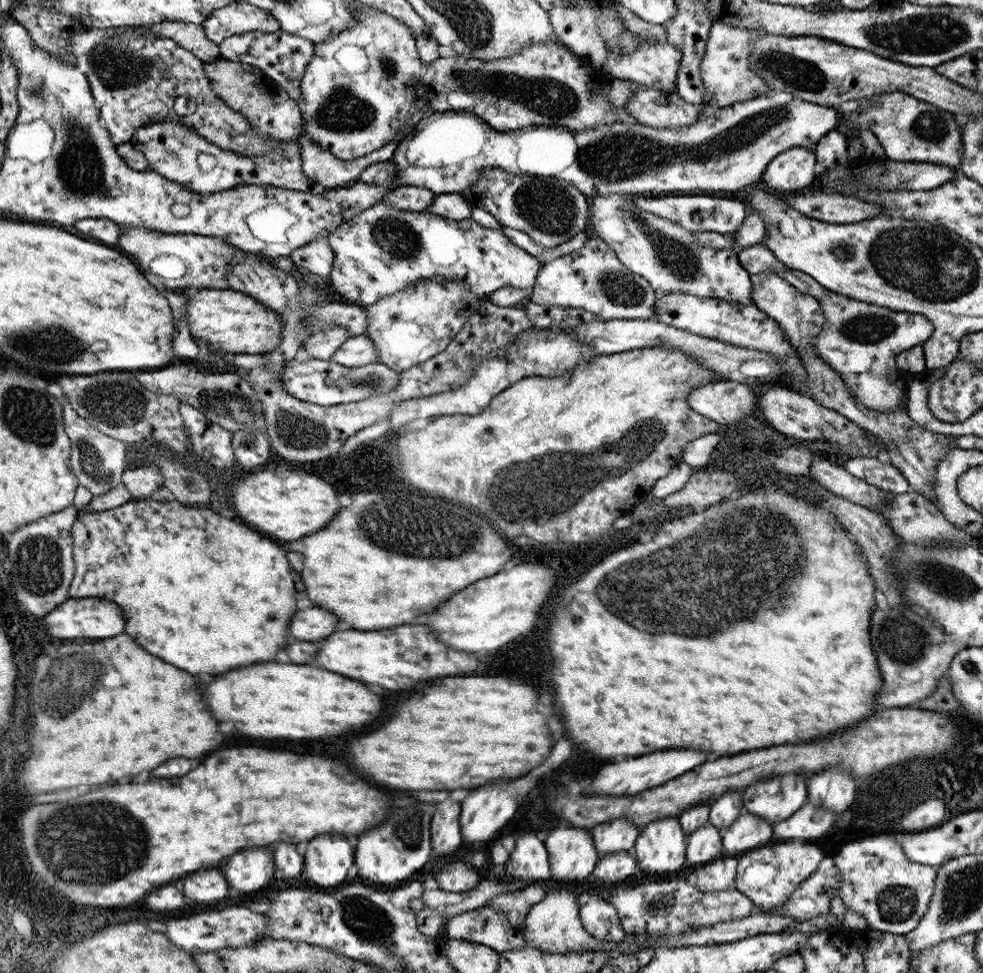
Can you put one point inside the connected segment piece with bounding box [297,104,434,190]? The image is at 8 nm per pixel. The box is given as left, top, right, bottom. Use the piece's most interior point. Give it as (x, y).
(321, 166)

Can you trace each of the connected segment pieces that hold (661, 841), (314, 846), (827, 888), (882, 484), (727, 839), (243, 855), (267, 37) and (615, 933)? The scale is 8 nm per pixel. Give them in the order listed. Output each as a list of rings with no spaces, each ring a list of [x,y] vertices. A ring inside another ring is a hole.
[[[665,815],[639,832],[632,852],[640,875],[674,876],[686,865],[686,834],[677,820]]]
[[[324,834],[320,838],[314,838],[304,854],[304,876],[310,884],[316,886],[336,886],[340,882],[350,882],[354,864],[357,861],[354,856],[348,838],[336,836],[336,834]]]
[[[836,866],[818,870],[807,878],[785,901],[781,908],[773,910],[755,909],[753,913],[786,915],[802,921],[809,920],[830,911],[834,894],[839,892],[842,875]]]
[[[856,457],[848,459],[843,466],[852,476],[893,494],[912,490],[907,478],[886,458]]]
[[[744,811],[730,826],[721,830],[721,837],[723,856],[739,857],[772,840],[773,825]]]
[[[248,848],[234,854],[226,866],[226,879],[234,892],[254,892],[270,884],[275,876],[276,860],[268,854],[268,848]]]
[[[283,28],[276,32],[248,32],[230,37],[219,44],[220,56],[239,63],[251,64],[263,70],[274,82],[287,90],[297,102],[301,98],[300,85],[306,67],[312,60],[315,44],[304,38],[289,34]]]
[[[594,899],[579,906],[580,920],[588,934],[601,941],[625,940],[627,932],[613,904],[604,899]]]

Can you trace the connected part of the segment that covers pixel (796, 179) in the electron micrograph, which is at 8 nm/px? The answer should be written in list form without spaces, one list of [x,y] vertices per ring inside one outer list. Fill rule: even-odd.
[[[792,147],[768,163],[760,183],[769,190],[786,193],[805,191],[810,189],[817,176],[816,163],[813,148]]]

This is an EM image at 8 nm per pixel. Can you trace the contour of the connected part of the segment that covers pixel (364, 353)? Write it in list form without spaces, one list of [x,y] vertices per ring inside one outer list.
[[[352,335],[338,348],[331,360],[346,367],[367,366],[379,360],[379,352],[371,338]]]

